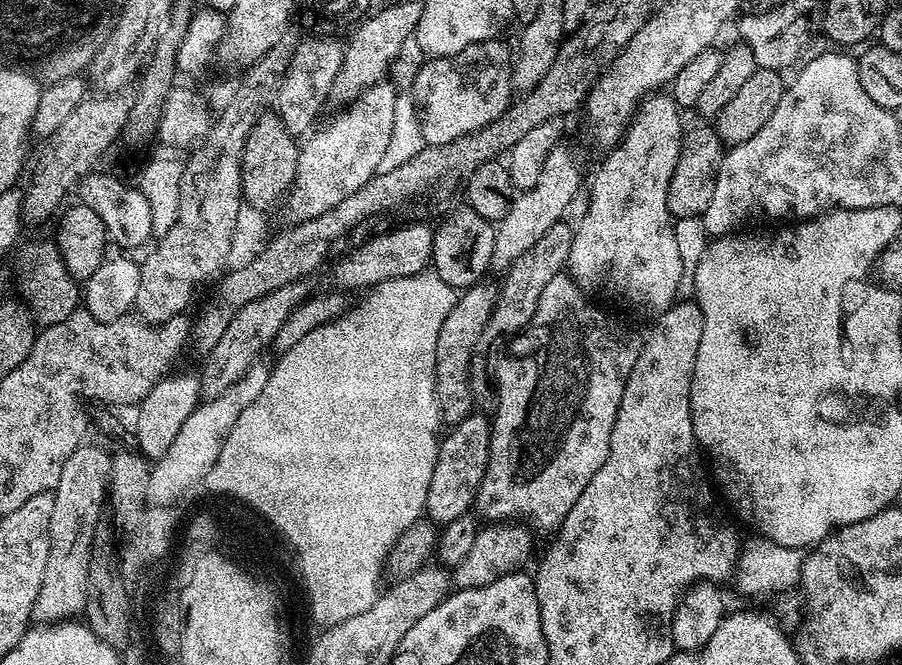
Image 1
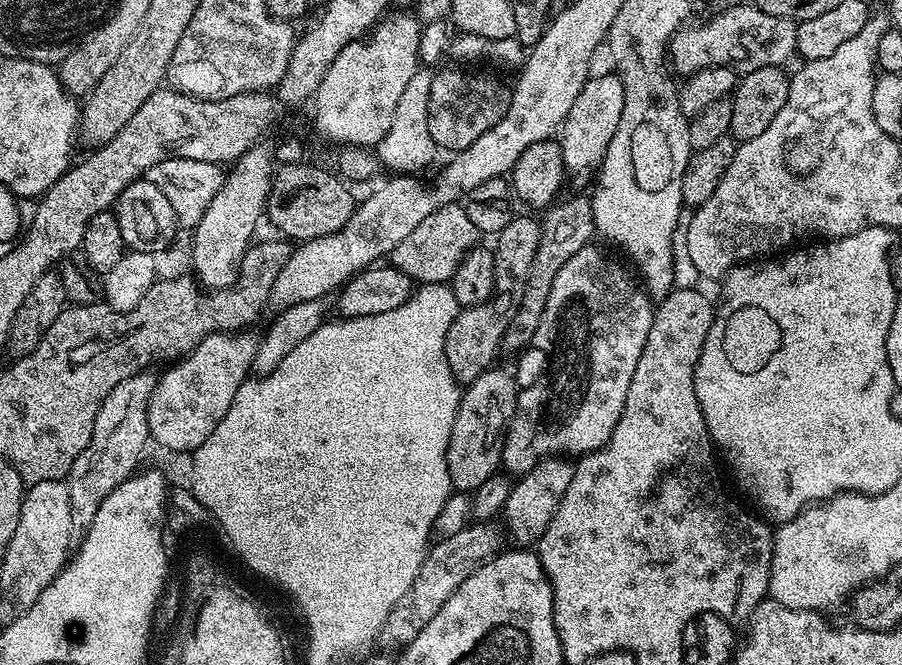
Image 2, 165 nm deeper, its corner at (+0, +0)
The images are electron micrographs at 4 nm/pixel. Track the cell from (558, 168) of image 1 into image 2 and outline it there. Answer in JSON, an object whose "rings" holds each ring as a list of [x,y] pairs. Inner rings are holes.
{"rings":[[[589,75],[558,132],[567,179],[576,184],[584,184],[588,179],[593,179],[594,169],[603,164],[606,150],[614,138],[614,130],[618,130],[618,122],[622,118],[624,83],[619,75],[611,75]]]}

